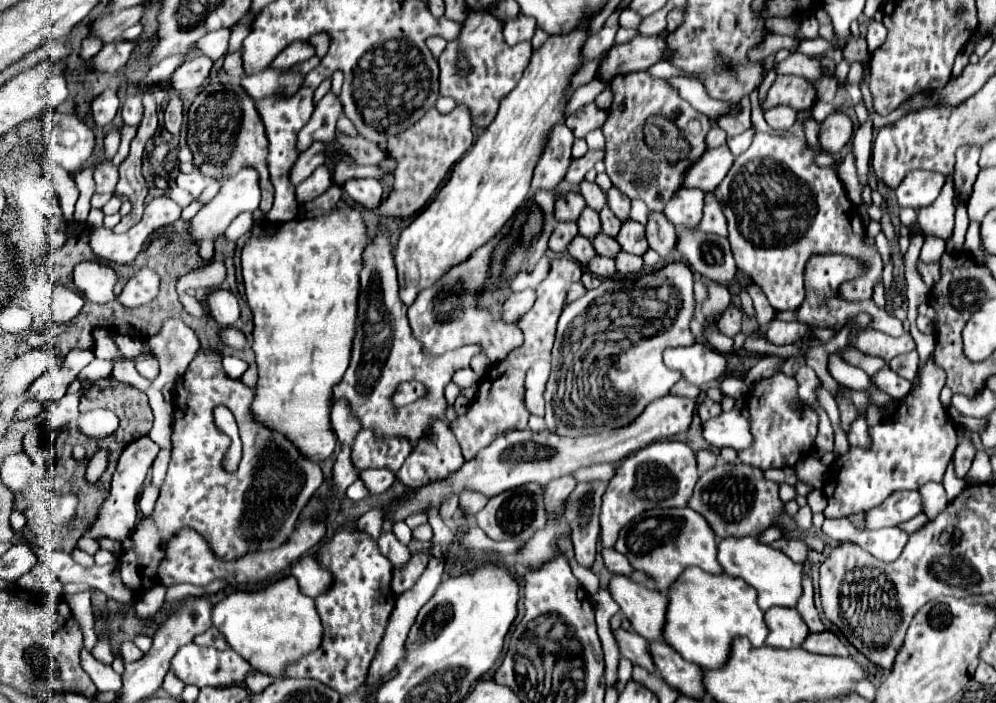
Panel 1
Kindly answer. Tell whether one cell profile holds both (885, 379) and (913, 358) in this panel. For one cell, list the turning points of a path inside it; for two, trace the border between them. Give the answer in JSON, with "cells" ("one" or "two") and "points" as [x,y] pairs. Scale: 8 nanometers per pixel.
{"cells":"two","points":[[888,366],[895,373],[897,373],[897,375],[900,375],[901,377],[904,377],[905,379],[908,379],[911,382]]}

